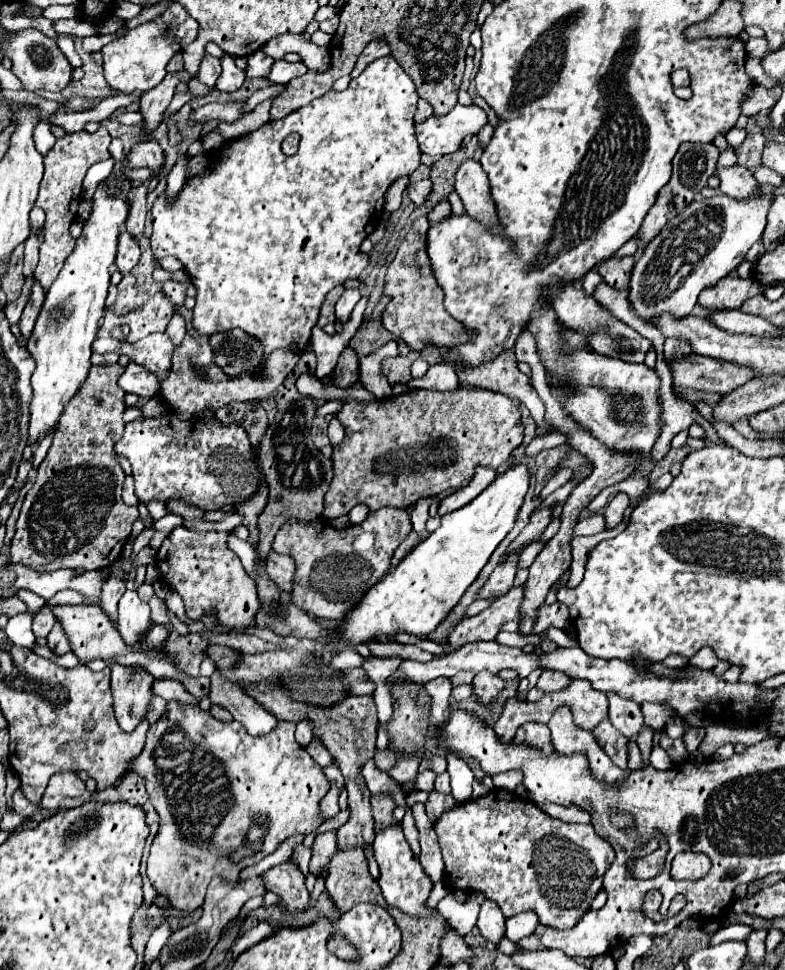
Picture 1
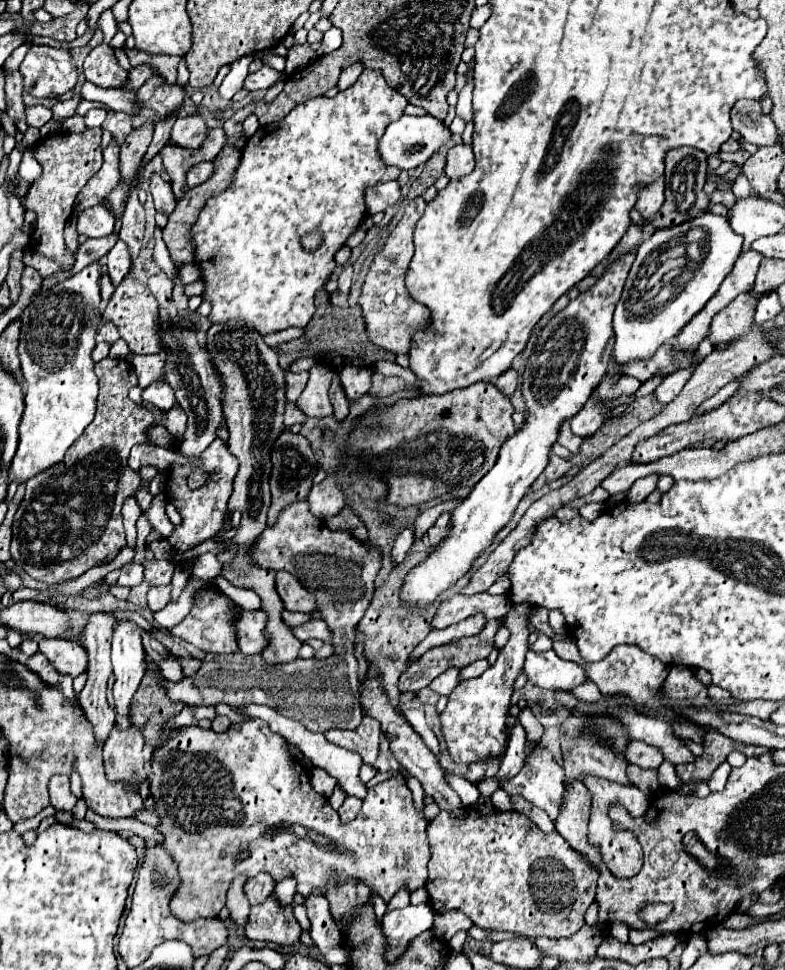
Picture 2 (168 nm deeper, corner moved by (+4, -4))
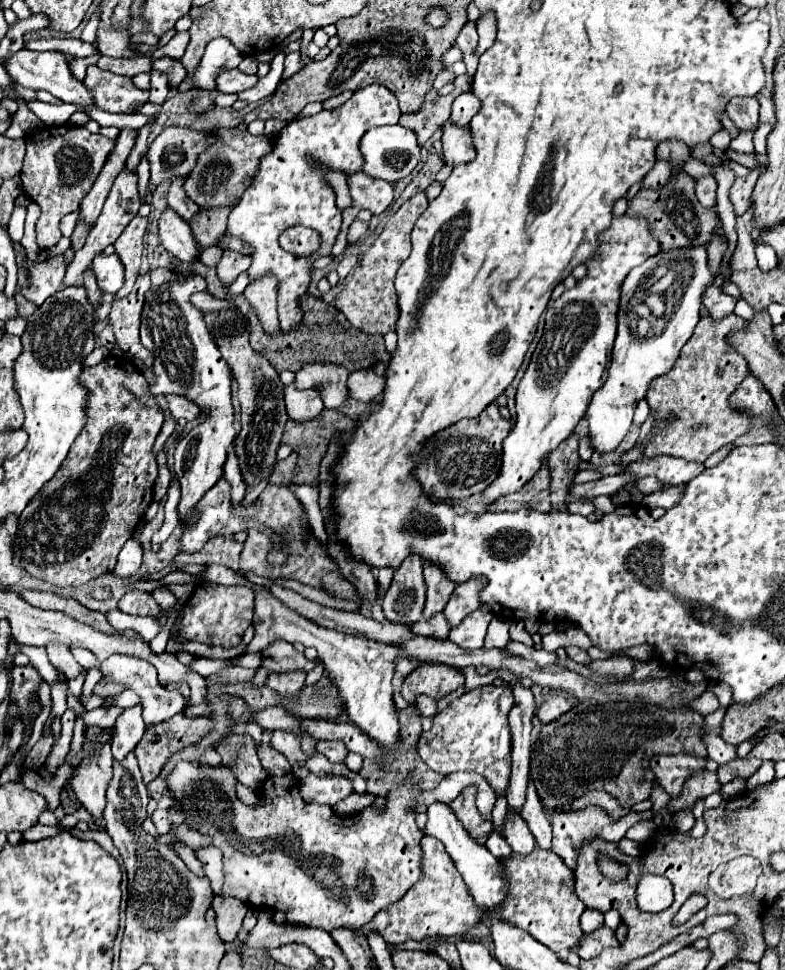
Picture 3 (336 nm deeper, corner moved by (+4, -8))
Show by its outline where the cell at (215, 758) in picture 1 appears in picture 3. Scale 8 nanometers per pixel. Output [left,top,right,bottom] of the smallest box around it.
[167,761,495,931]

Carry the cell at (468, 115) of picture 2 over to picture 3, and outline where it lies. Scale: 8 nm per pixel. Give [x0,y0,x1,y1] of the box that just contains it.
[457,21,479,77]

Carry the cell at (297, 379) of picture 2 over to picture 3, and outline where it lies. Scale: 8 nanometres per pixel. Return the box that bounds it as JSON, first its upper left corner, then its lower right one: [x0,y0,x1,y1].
[295,363,349,409]

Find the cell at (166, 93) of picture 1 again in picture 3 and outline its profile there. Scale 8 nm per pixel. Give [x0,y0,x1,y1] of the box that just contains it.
[65,167,141,287]

